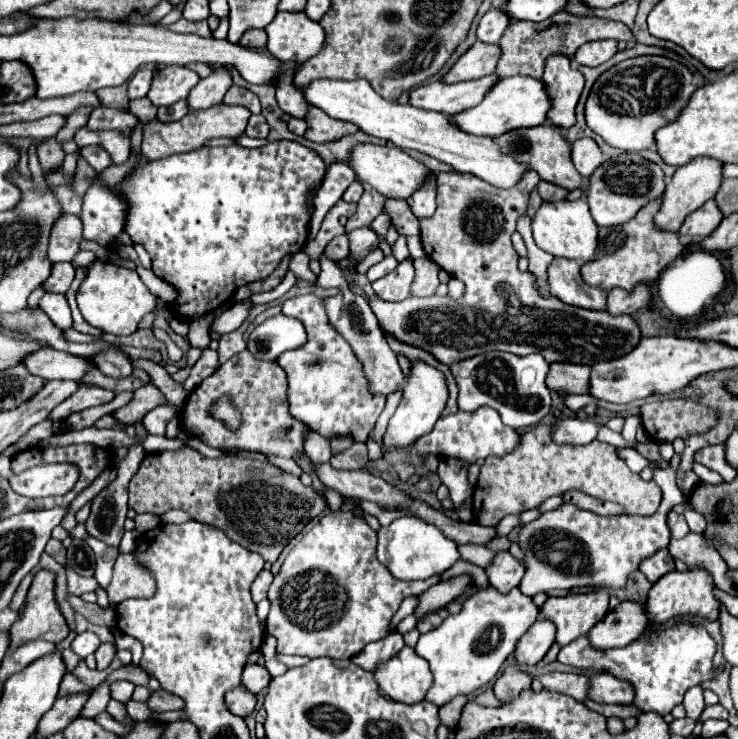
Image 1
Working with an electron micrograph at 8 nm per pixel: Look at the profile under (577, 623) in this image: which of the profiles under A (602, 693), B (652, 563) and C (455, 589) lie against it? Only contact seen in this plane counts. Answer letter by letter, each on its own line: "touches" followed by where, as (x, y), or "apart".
A: apart
B: apart
C: apart

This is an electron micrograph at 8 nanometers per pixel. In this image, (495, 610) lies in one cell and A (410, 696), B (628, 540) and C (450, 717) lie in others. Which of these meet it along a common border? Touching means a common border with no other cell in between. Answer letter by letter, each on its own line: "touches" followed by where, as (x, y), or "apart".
A: touches (429, 669)
B: touches (523, 592)
C: touches (452, 699)

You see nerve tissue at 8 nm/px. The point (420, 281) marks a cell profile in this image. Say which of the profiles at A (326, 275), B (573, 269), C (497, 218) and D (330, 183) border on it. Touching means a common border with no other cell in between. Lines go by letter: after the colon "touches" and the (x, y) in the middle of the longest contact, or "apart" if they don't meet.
A: apart
B: apart
C: touches (433, 261)
D: apart

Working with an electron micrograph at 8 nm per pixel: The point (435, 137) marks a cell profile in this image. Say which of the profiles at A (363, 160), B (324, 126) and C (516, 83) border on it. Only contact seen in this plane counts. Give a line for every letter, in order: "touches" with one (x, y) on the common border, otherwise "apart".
A: touches (399, 147)
B: touches (336, 119)
C: touches (466, 131)

